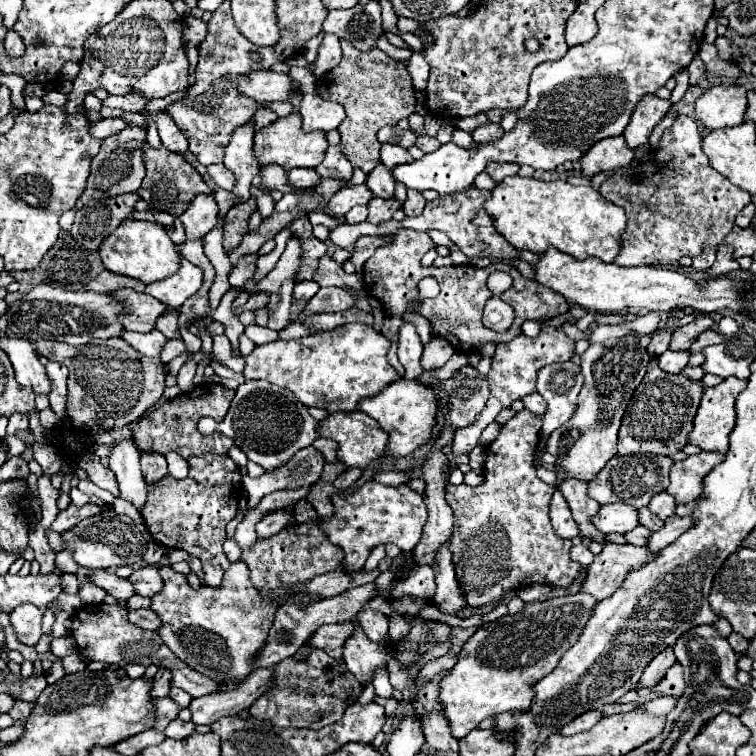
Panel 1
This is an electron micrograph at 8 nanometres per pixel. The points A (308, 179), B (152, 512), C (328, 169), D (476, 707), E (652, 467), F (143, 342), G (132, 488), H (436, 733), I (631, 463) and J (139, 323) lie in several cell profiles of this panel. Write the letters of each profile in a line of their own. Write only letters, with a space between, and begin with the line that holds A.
A
B
C
D
E I
F
G
H
J

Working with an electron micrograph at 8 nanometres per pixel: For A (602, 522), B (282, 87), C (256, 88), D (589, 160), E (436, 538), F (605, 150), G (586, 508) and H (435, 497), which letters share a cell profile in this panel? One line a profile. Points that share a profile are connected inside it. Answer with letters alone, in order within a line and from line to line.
A
B C
D F
E H
G

